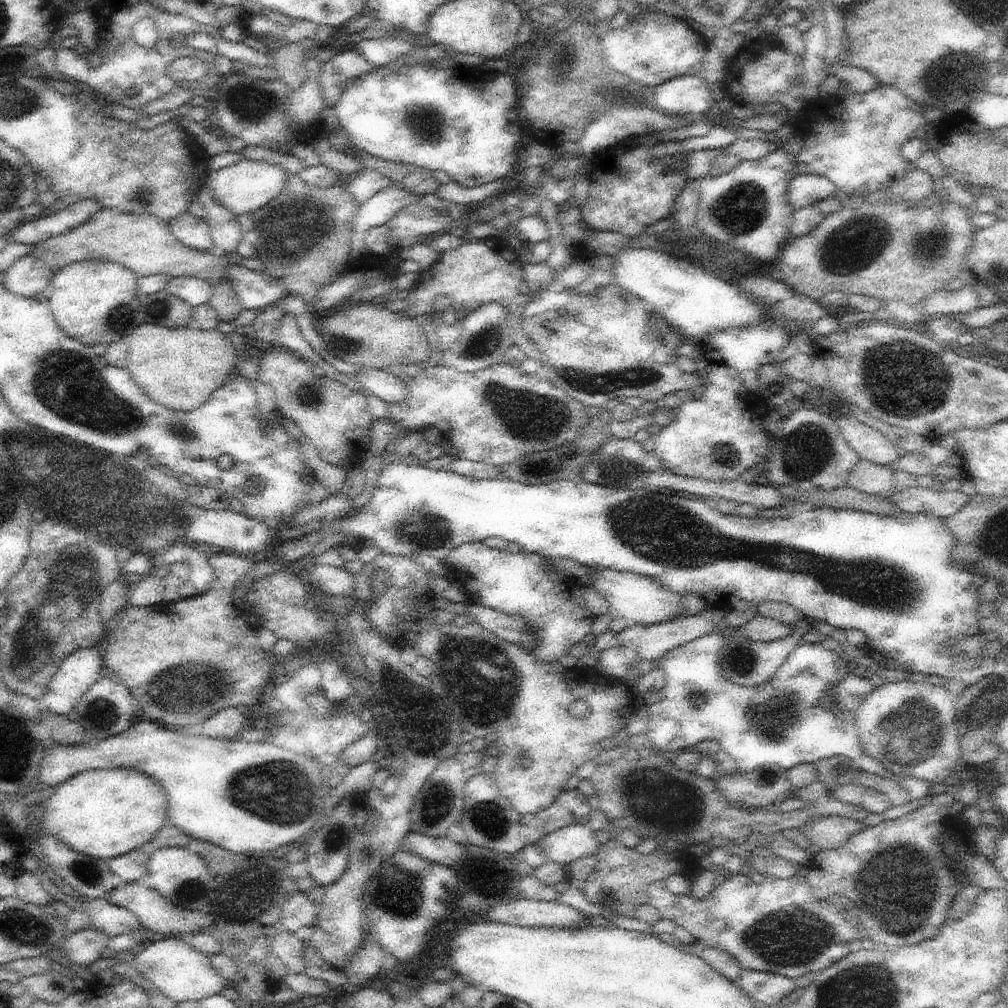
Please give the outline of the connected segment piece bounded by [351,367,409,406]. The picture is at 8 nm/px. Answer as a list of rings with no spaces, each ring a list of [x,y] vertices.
[[[356,367],[360,371],[359,376],[351,375],[352,378],[358,380],[360,385],[371,394],[390,405],[401,404],[407,400],[409,394],[409,387],[396,376],[383,369],[376,369],[373,367]]]

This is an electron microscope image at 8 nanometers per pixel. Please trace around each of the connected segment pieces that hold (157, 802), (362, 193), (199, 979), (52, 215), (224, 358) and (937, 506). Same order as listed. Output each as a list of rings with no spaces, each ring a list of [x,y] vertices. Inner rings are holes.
[[[132,766],[89,769],[65,781],[44,802],[42,827],[75,852],[110,861],[144,848],[169,822],[169,801],[161,784]]]
[[[364,168],[356,175],[343,179],[346,188],[354,196],[355,202],[360,206],[364,205],[370,198],[373,198],[378,192],[389,188],[394,184],[379,171]]]
[[[181,936],[168,937],[166,940],[149,944],[143,952],[135,955],[133,966],[150,984],[176,1003],[200,1001],[220,995],[224,987],[231,984],[214,970],[208,957],[195,950]]]
[[[85,199],[60,211],[47,211],[38,218],[28,219],[10,236],[10,239],[24,245],[36,245],[87,223],[103,208],[99,201]]]
[[[142,324],[126,338],[126,344],[129,354],[125,368],[136,385],[153,402],[176,411],[194,411],[202,407],[242,362],[230,338],[220,330]]]
[[[917,486],[900,493],[894,493],[890,498],[905,515],[922,514],[946,519],[949,515],[957,514],[963,510],[964,506],[969,504],[971,496],[962,493],[960,490],[937,492],[932,488]]]

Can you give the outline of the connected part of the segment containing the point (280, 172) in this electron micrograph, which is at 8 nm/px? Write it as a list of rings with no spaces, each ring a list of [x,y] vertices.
[[[241,159],[237,164],[223,167],[221,170],[210,174],[206,179],[213,189],[217,202],[226,206],[236,217],[242,214],[252,214],[267,206],[275,200],[284,190],[288,183],[288,171],[280,165],[268,164],[260,160]]]

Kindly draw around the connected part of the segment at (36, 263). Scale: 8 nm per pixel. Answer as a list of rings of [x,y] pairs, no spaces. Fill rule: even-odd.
[[[30,254],[20,258],[7,272],[4,285],[18,297],[36,297],[44,293],[54,279],[52,270]]]

